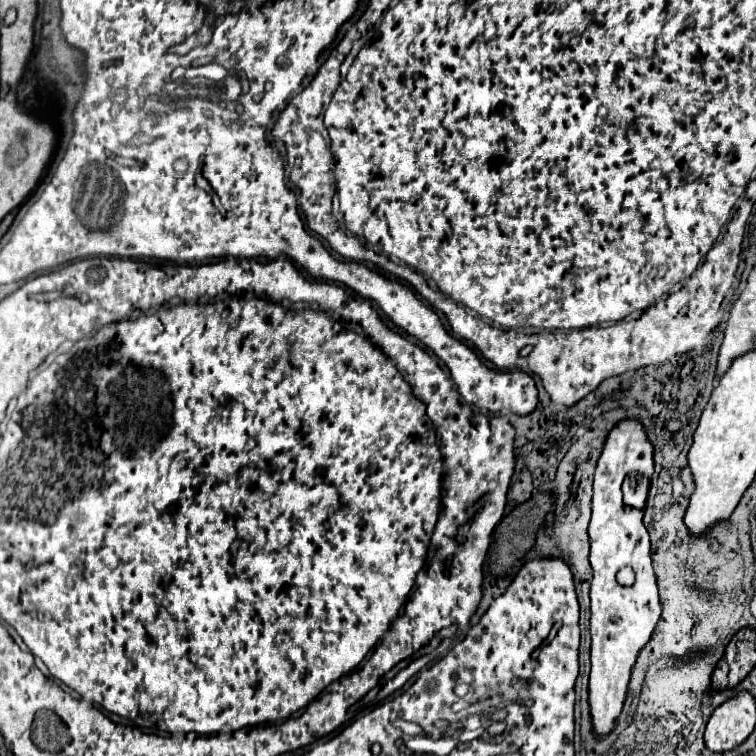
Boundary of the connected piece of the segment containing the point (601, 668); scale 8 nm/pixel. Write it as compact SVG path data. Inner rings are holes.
M626 418L620 420L612 430L610 436L606 436L606 444L602 448L602 454L598 458L596 464L596 474L594 474L594 498L592 498L592 522L588 528L590 534L590 564L594 570L594 578L592 578L592 590L590 590L590 634L592 634L592 648L590 648L590 656L592 656L592 670L590 670L590 684L588 684L588 692L590 692L590 716L592 716L592 726L594 726L594 734L598 738L604 738L606 734L610 734L616 728L618 716L622 712L624 700L626 700L626 692L628 692L628 682L630 682L630 674L632 668L636 664L636 658L640 654L640 650L648 644L658 620L660 620L660 598L658 598L658 588L656 588L656 578L654 578L654 570L650 564L650 538L648 538L648 530L642 524L642 516L644 516L644 508L630 508L622 502L622 482L624 478L630 474L638 474L644 472L646 476L652 476L654 472L654 446L646 436L646 428L642 426L642 422L638 418ZM624 566L632 566L636 572L636 584L632 588L624 588L618 584L616 580L616 572Z

